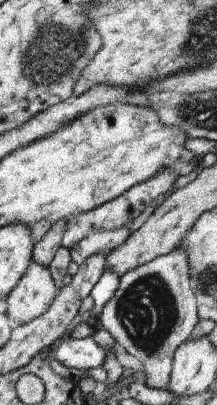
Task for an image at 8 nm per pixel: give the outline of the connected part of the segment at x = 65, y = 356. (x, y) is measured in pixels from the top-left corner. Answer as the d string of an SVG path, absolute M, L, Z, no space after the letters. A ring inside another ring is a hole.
M92 337L84 339L61 339L51 348L50 355L66 368L96 369L102 367L105 359L105 351L93 342Z

